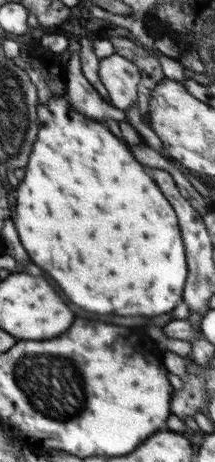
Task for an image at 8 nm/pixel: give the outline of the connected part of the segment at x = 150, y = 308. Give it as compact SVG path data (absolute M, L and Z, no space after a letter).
M66 85L65 92L61 93L57 96L52 96L45 104L37 106L37 118L39 121L39 130L37 131L37 138L35 139L32 155L30 155L30 163L26 165L26 177L24 177L24 181L22 181L22 185L20 185L20 189L18 189L18 211L16 211L16 229L18 229L18 235L20 235L20 241L22 241L22 245L26 247L26 251L28 251L28 255L30 255L30 259L32 259L32 263L36 263L36 265L40 265L40 267L44 267L46 269L46 273L60 285L60 289L68 295L68 299L74 303L74 305L78 305L78 307L82 307L84 311L88 311L88 313L100 313L100 315L146 315L146 317L154 317L154 315L162 315L162 313L172 312L174 307L176 307L180 302L183 301L183 287L185 286L185 281L188 275L188 265L186 260L186 253L184 244L182 243L183 239L180 232L180 227L178 224L178 216L172 205L168 201L166 201L166 197L162 195L162 191L158 188L158 185L150 179L150 175L142 169L142 165L138 163L136 157L130 152L130 149L124 144L123 139L119 139L112 133L112 131L108 128L108 126L99 120L94 120L84 116L84 114L76 112L76 110L70 107L68 104L68 98L66 95Z

